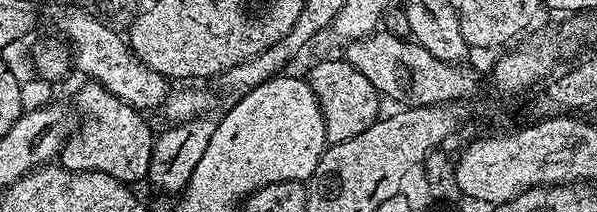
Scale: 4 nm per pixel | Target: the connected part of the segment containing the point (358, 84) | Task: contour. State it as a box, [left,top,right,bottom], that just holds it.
[309,58,380,143]

